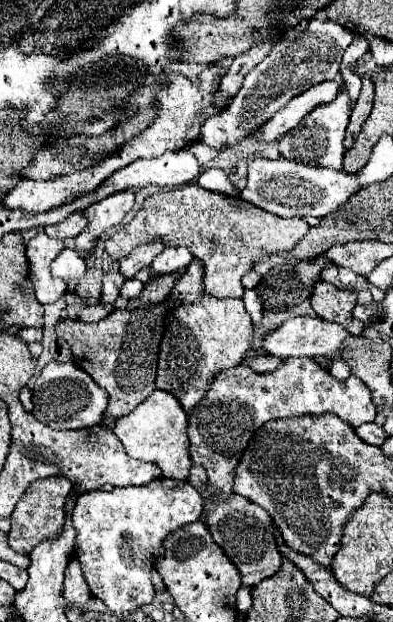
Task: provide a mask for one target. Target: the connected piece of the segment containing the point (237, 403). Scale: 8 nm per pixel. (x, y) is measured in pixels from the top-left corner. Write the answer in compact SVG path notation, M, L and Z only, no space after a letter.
M289 357L273 373L255 373L245 363L235 369L223 371L213 379L207 395L189 415L189 441L191 441L191 461L207 469L207 485L233 495L233 471L241 461L251 435L269 419L283 419L295 415L321 415L335 413L351 427L375 421L375 405L371 401L371 391L367 385L349 377L347 381L337 381L331 373L319 367L309 357Z

